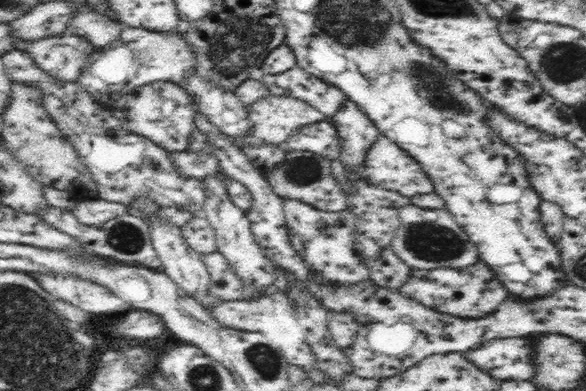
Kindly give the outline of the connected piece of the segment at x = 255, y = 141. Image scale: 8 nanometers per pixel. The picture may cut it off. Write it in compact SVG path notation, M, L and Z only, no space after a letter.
M268 95L261 97L260 101L274 101L274 105L264 109L254 105L254 109L258 111L250 113L252 122L250 146L243 146L241 150L244 147L260 147L260 145L283 145L290 139L290 135L301 127L326 119L320 111L316 111L302 100Z

